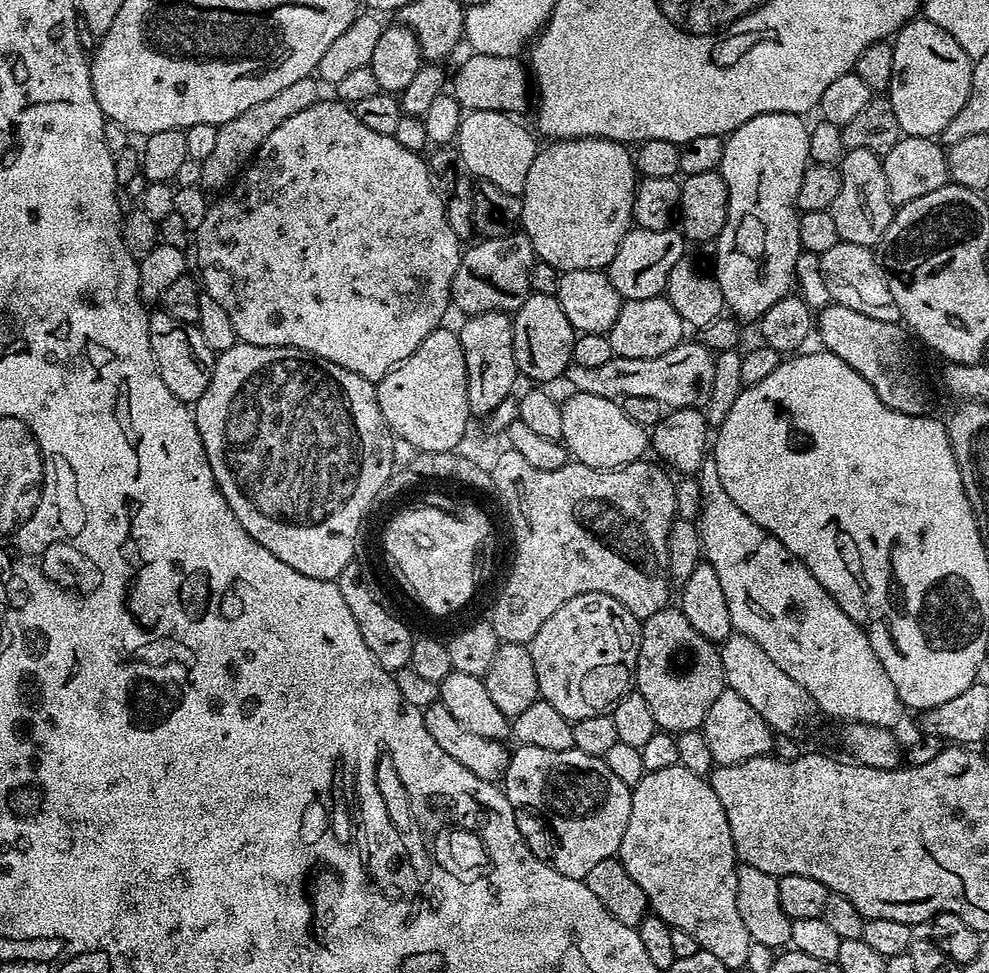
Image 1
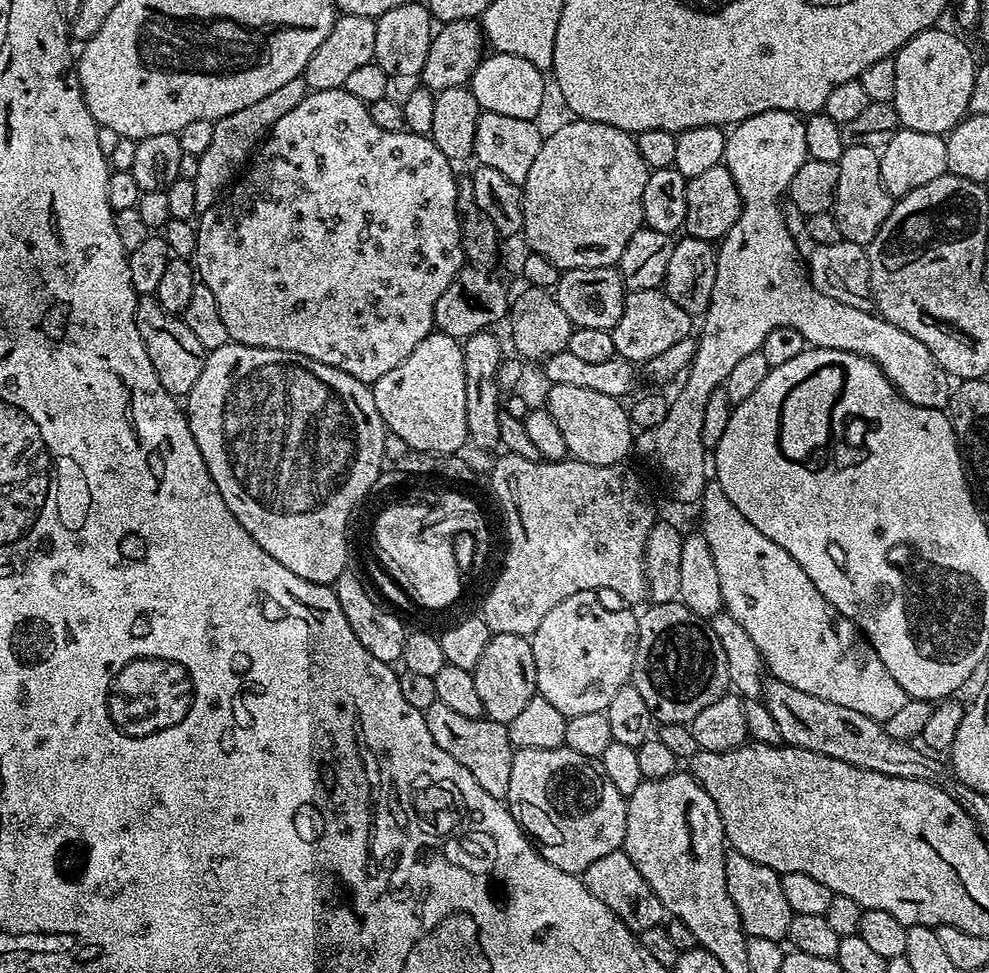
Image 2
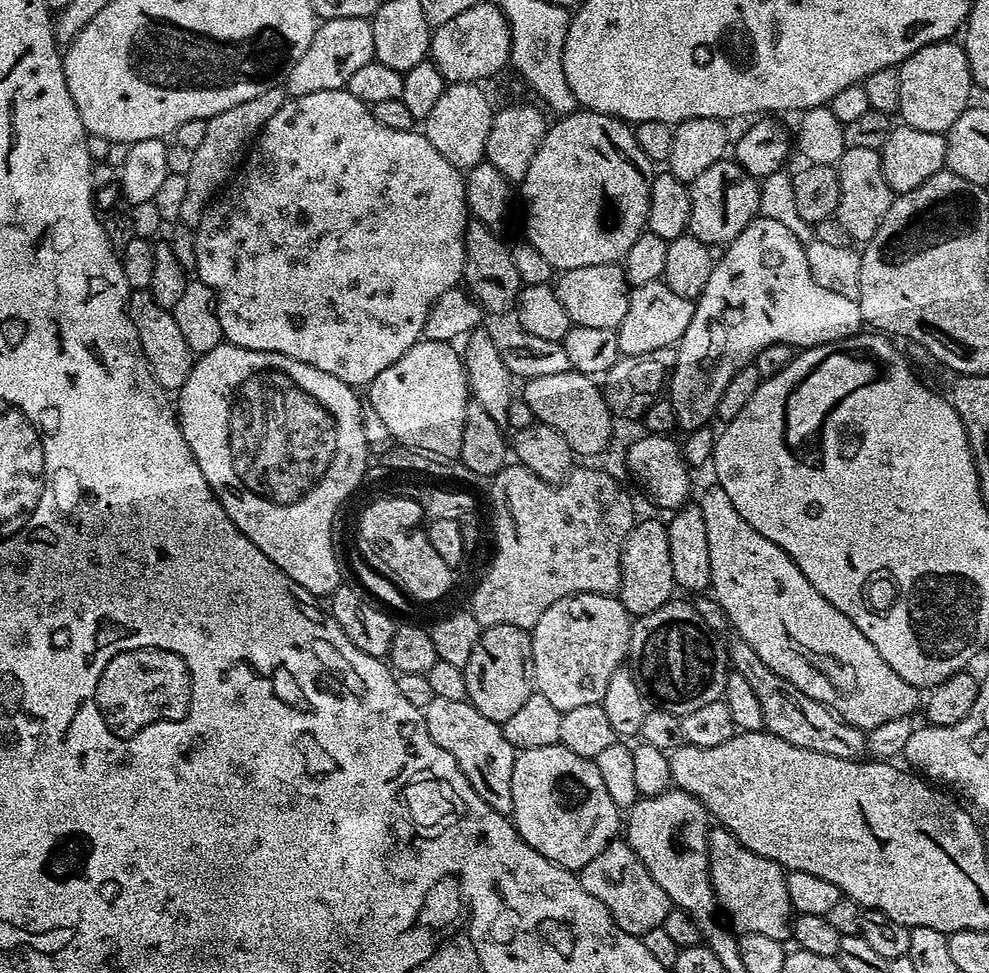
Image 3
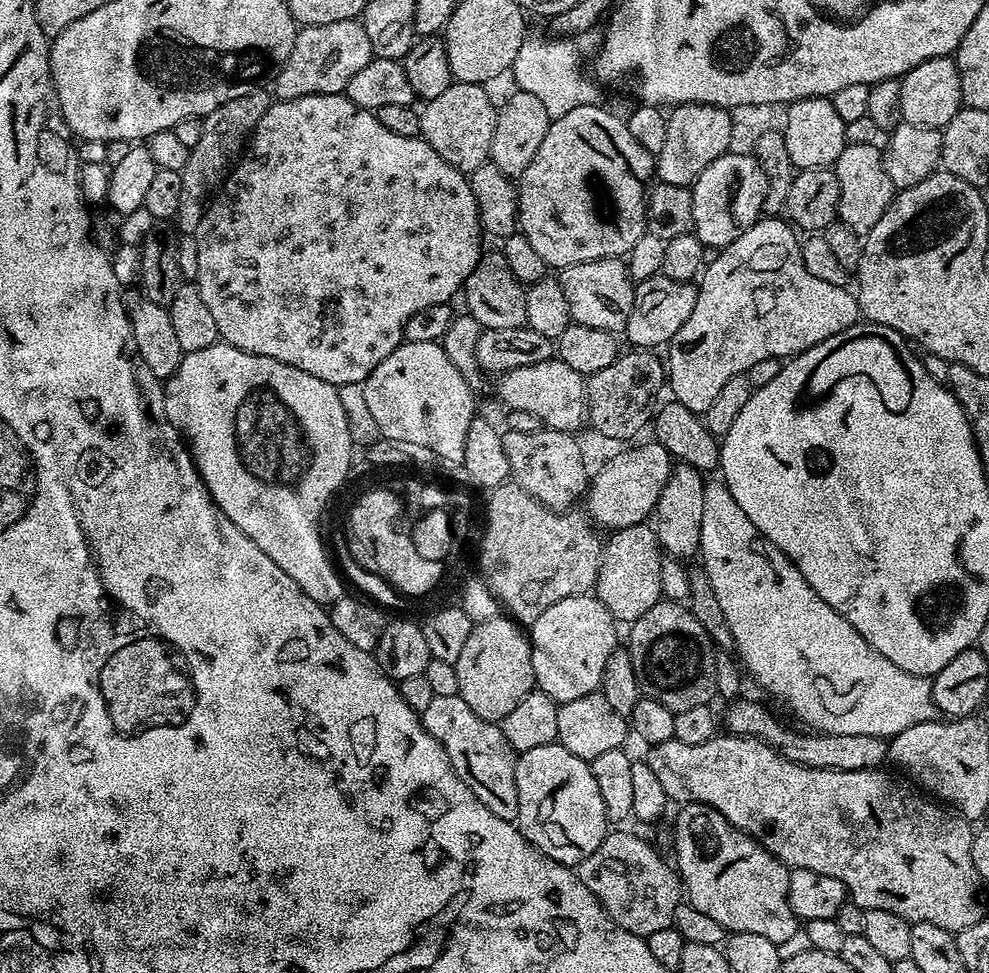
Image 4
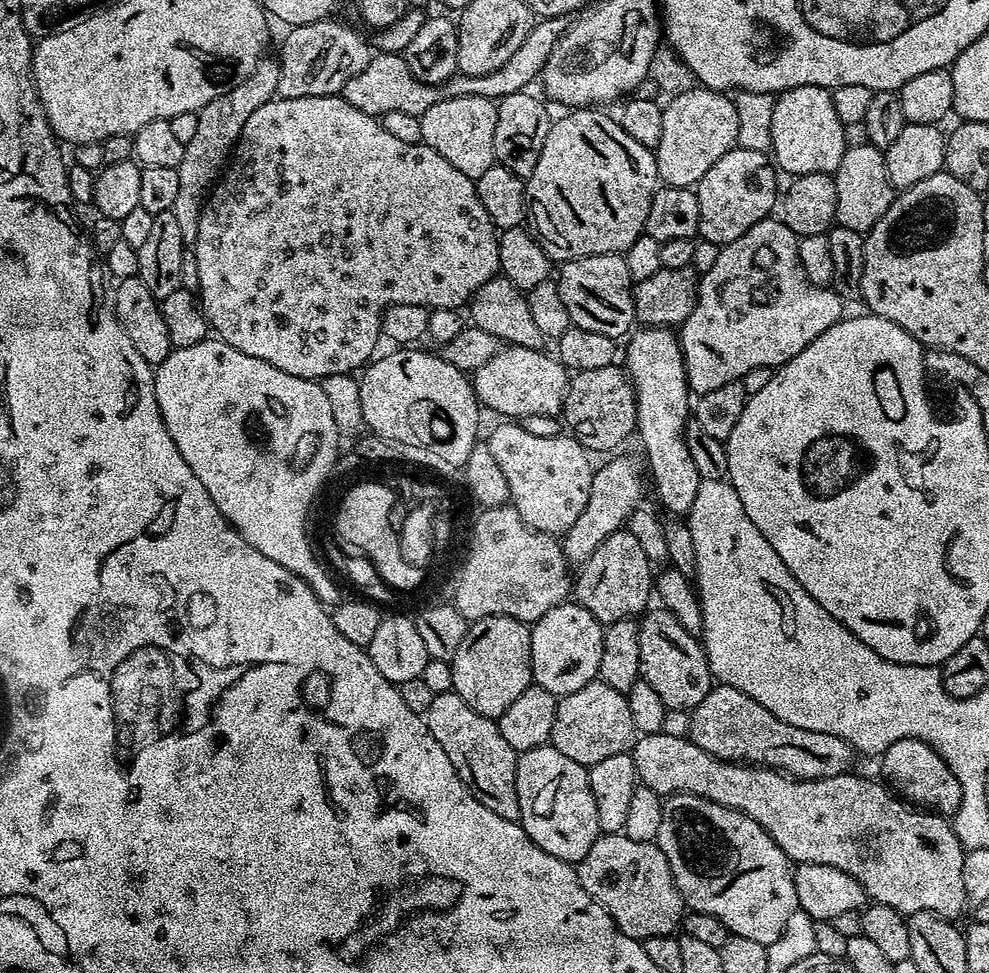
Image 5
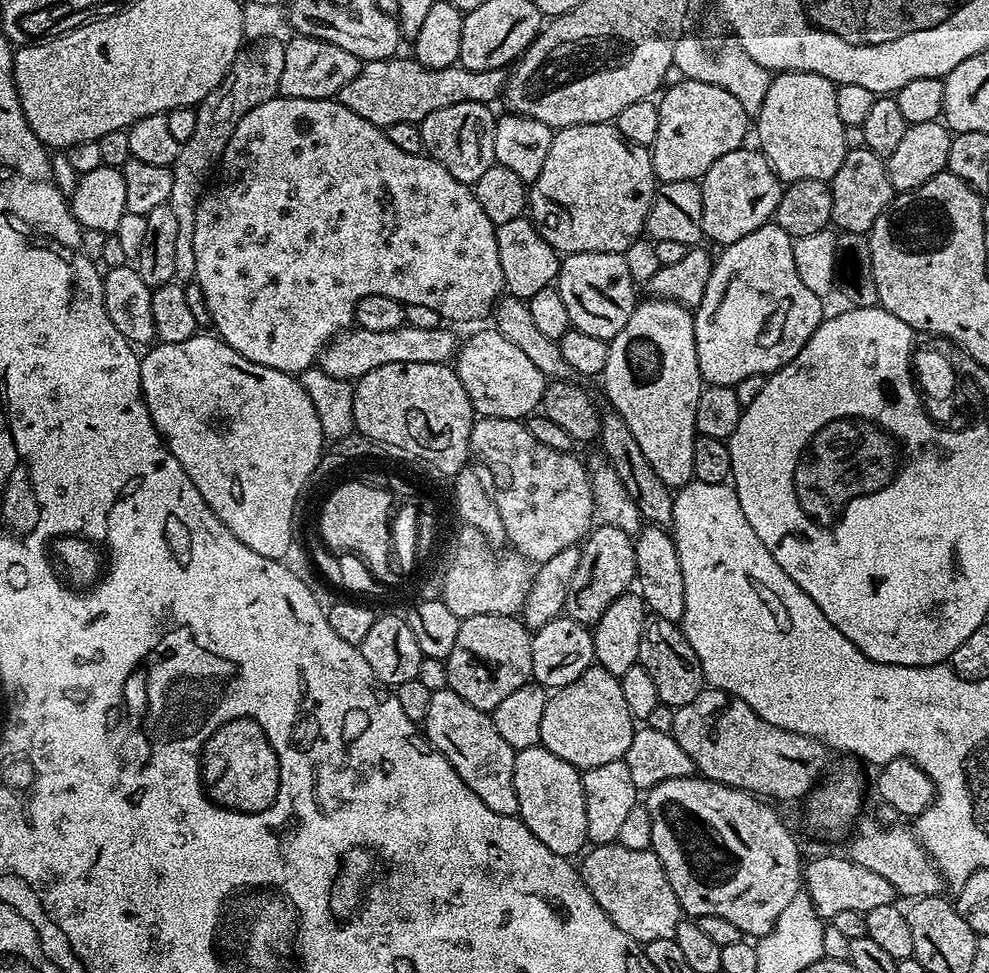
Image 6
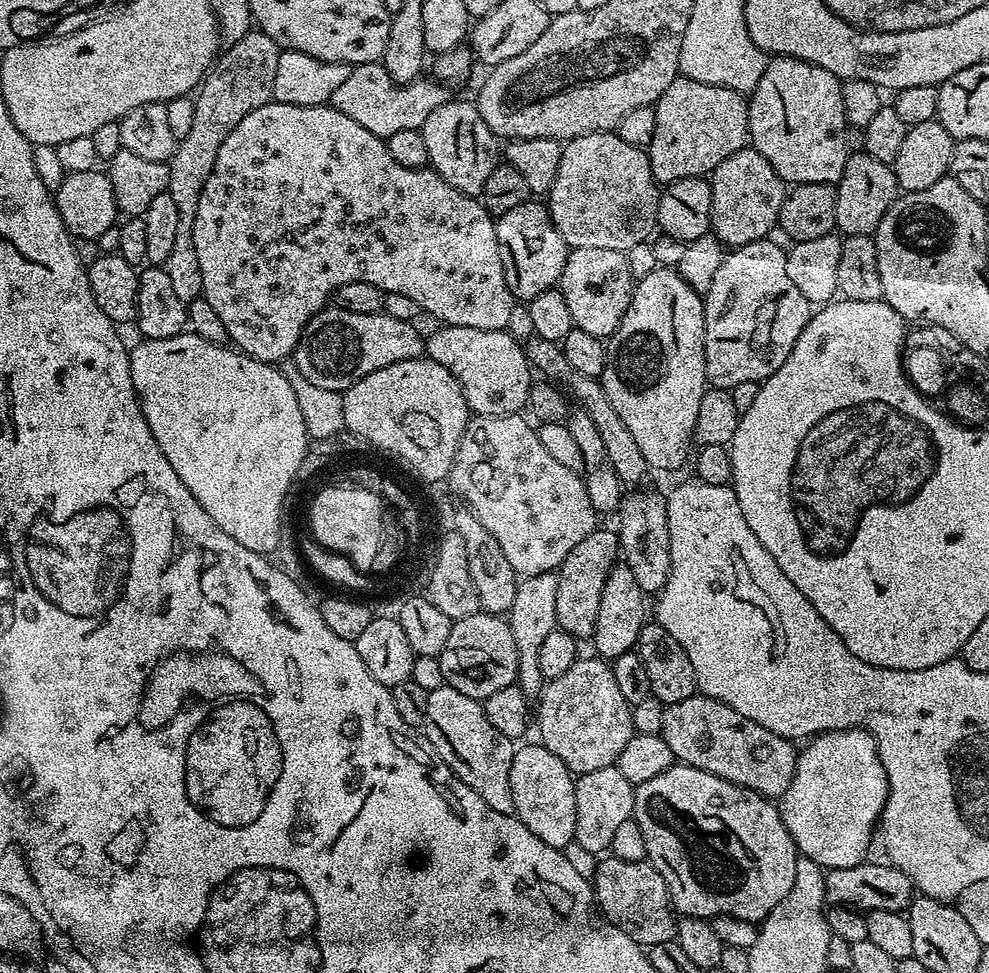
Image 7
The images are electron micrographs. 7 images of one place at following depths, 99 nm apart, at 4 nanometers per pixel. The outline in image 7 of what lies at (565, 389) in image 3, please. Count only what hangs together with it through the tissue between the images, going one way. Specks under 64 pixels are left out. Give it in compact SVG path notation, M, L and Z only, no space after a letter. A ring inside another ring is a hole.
M470 326L437 327L437 332L427 337L427 359L438 362L438 366L446 366L450 374L458 382L462 394L466 398L469 409L477 416L515 416L525 411L528 403L528 392L534 383L534 372L528 363L528 355L524 353L524 344L505 330L474 330Z

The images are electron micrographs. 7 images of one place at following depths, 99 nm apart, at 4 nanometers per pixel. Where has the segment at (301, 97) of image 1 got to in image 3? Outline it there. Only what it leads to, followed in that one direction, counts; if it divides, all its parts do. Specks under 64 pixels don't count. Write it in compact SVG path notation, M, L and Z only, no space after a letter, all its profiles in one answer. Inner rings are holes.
M277 86L258 94L258 98L250 98L250 102L230 106L230 110L222 110L222 114L214 114L207 120L206 134L198 150L192 153L190 170L186 176L186 198L182 201L182 214L179 218L181 225L195 229L214 197L243 165L266 122L270 122L270 118L274 118L274 114L282 110L285 99L285 89Z

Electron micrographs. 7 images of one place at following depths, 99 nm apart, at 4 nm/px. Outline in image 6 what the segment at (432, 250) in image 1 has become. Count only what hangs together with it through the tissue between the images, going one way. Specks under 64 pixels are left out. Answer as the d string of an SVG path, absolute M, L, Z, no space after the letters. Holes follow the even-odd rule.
M277 94L272 99L262 102L262 106L254 106L254 110L250 110L250 114L246 114L246 118L242 118L242 122L238 122L238 126L234 126L234 134L230 134L230 142L226 142L226 150L220 155L218 175L211 187L200 198L200 205L196 208L194 214L194 246L192 247L194 250L194 266L196 267L194 283L202 288L202 298L206 298L208 313L212 316L211 327L214 329L215 335L219 336L221 340L225 340L234 350L238 350L238 354L242 354L242 358L250 358L250 362L258 362L258 366L270 366L274 370L299 374L313 367L319 361L320 349L332 337L353 327L358 302L370 294L386 294L386 298L394 298L399 304L403 305L430 306L430 310L438 310L441 321L444 322L452 322L448 320L480 320L484 315L487 314L488 316L495 309L497 301L506 292L502 262L498 258L496 229L497 225L492 224L490 218L486 218L486 210L482 210L482 206L478 206L475 191L469 185L458 182L458 178L454 178L454 174L450 174L450 170L446 170L446 166L439 164L433 156L419 152L406 154L406 150L402 150L398 146L394 146L394 142L390 142L385 129L366 122L366 118L358 118L358 114L354 114L354 110L346 110L346 106L342 106L339 99L290 98Z

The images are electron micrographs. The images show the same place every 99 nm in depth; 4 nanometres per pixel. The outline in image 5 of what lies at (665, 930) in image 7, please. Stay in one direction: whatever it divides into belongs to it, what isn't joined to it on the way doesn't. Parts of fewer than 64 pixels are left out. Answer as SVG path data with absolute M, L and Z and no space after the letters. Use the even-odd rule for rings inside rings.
M618 832L601 834L594 846L590 846L586 858L575 865L575 870L582 890L586 890L586 894L590 894L590 898L594 898L594 902L598 902L598 906L602 906L606 914L610 914L622 934L642 942L655 936L671 936L681 927L686 905L674 882L670 862L666 862L666 854L662 854L662 850L654 842L634 842L634 838Z

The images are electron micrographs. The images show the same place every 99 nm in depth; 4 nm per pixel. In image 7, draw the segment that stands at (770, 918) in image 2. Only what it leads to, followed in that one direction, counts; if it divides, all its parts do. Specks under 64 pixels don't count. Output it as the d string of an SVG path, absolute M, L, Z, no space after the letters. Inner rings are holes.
M674 762L666 770L662 770L662 774L635 785L632 814L638 826L642 826L642 839L646 842L647 861L654 866L654 870L658 870L658 874L662 874L662 882L666 882L668 897L672 899L673 909L680 916L703 916L705 918L733 916L743 920L762 922L770 914L770 910L774 910L774 906L778 906L778 902L782 902L782 898L790 894L790 886L794 886L794 866L798 859L794 838L782 822L779 807L769 797L760 796L754 790L743 788L726 778L718 778L706 770L698 770L689 764Z

